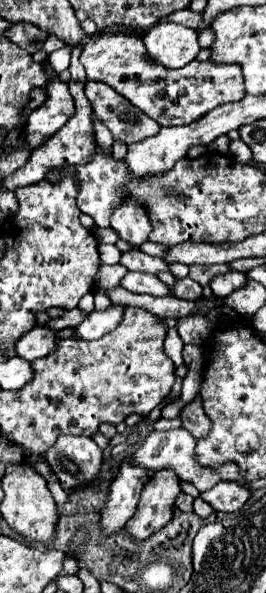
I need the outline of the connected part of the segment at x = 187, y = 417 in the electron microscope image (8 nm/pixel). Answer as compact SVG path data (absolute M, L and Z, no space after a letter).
M195 396L189 404L185 404L183 410L181 410L181 414L179 414L179 418L183 422L183 428L187 428L195 438L207 436L207 432L211 428L211 420L203 412L201 396Z

